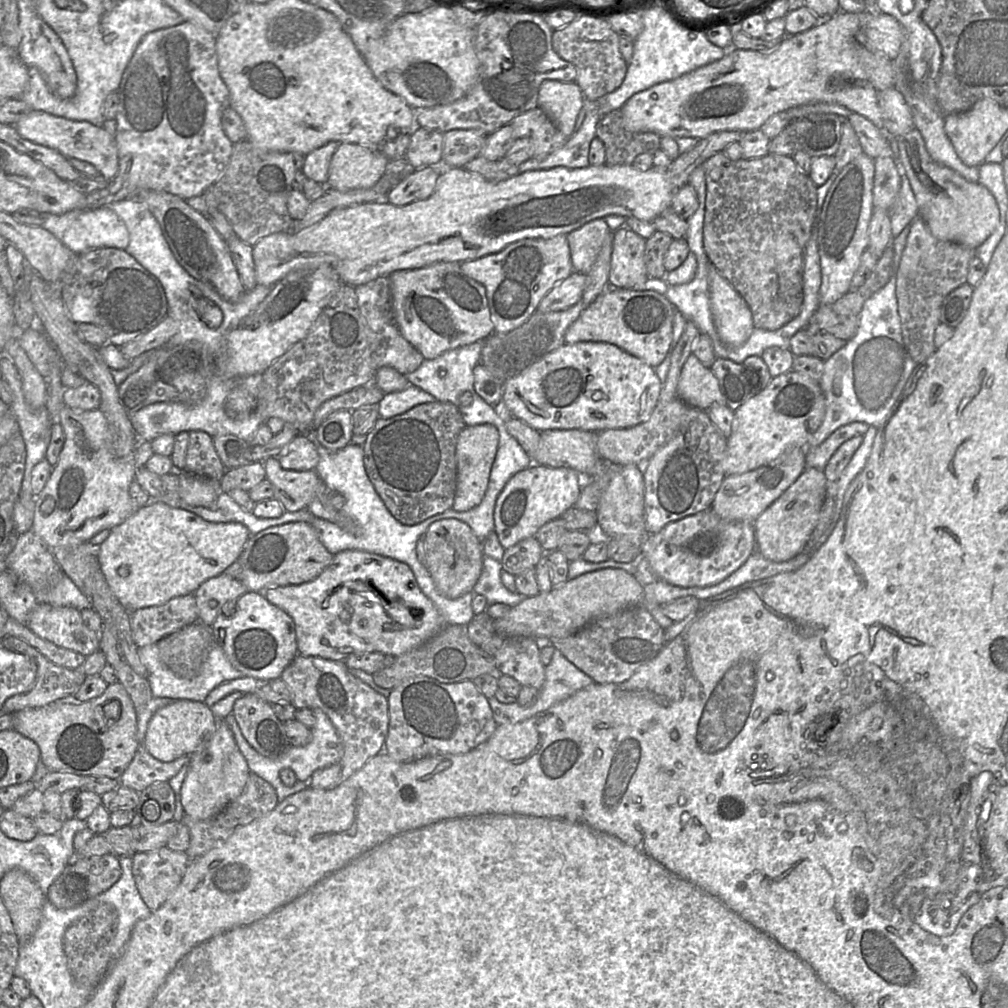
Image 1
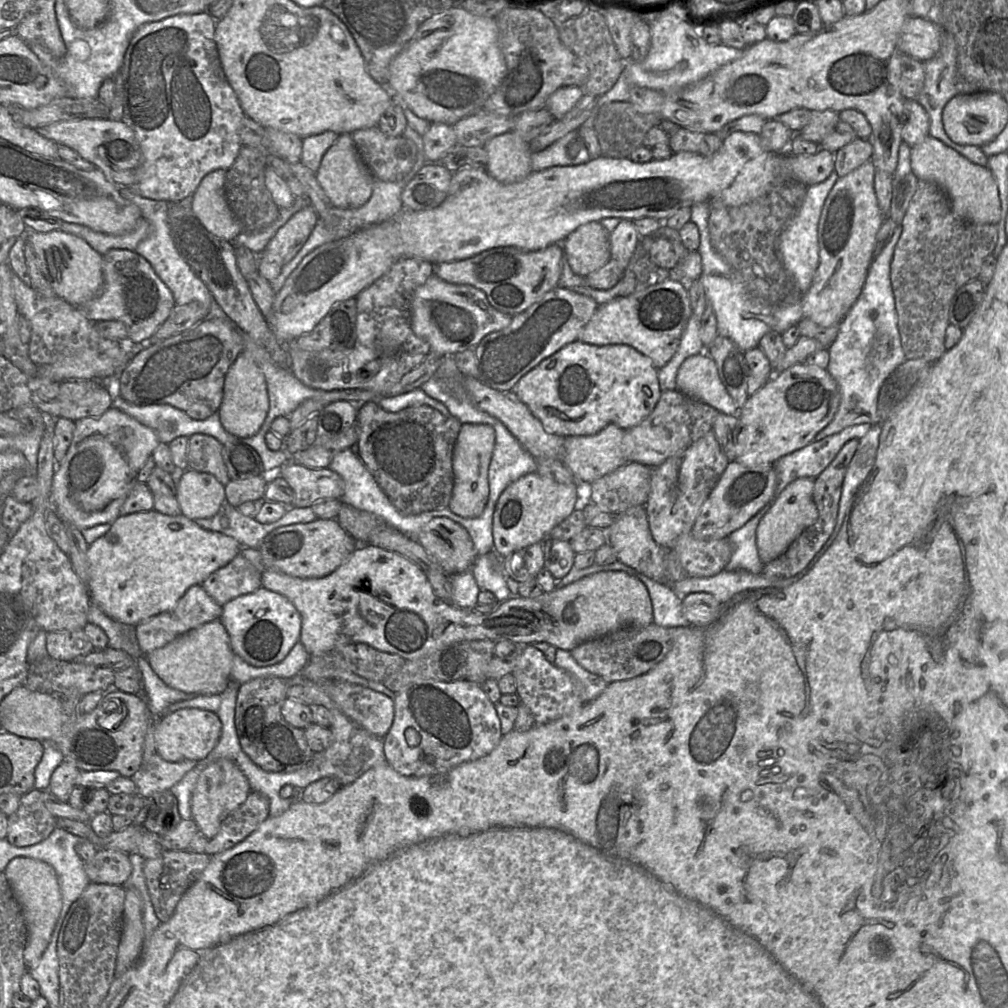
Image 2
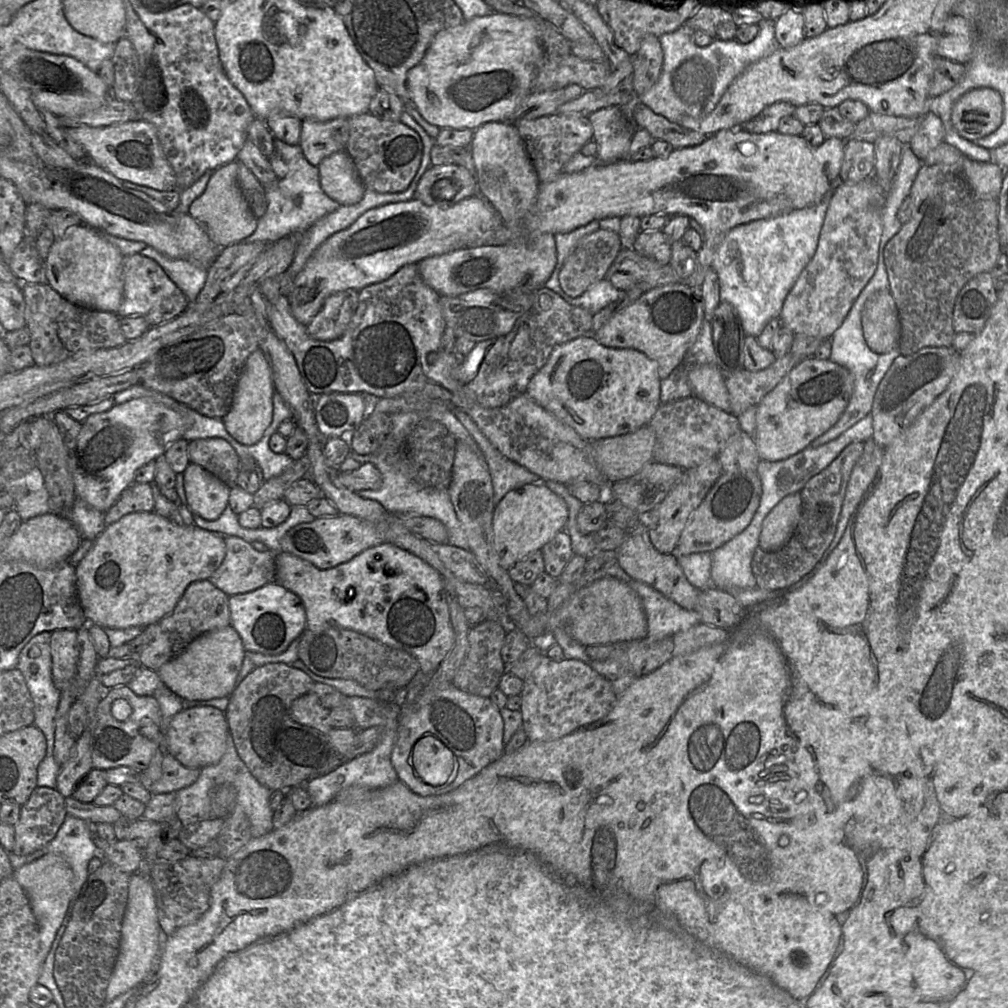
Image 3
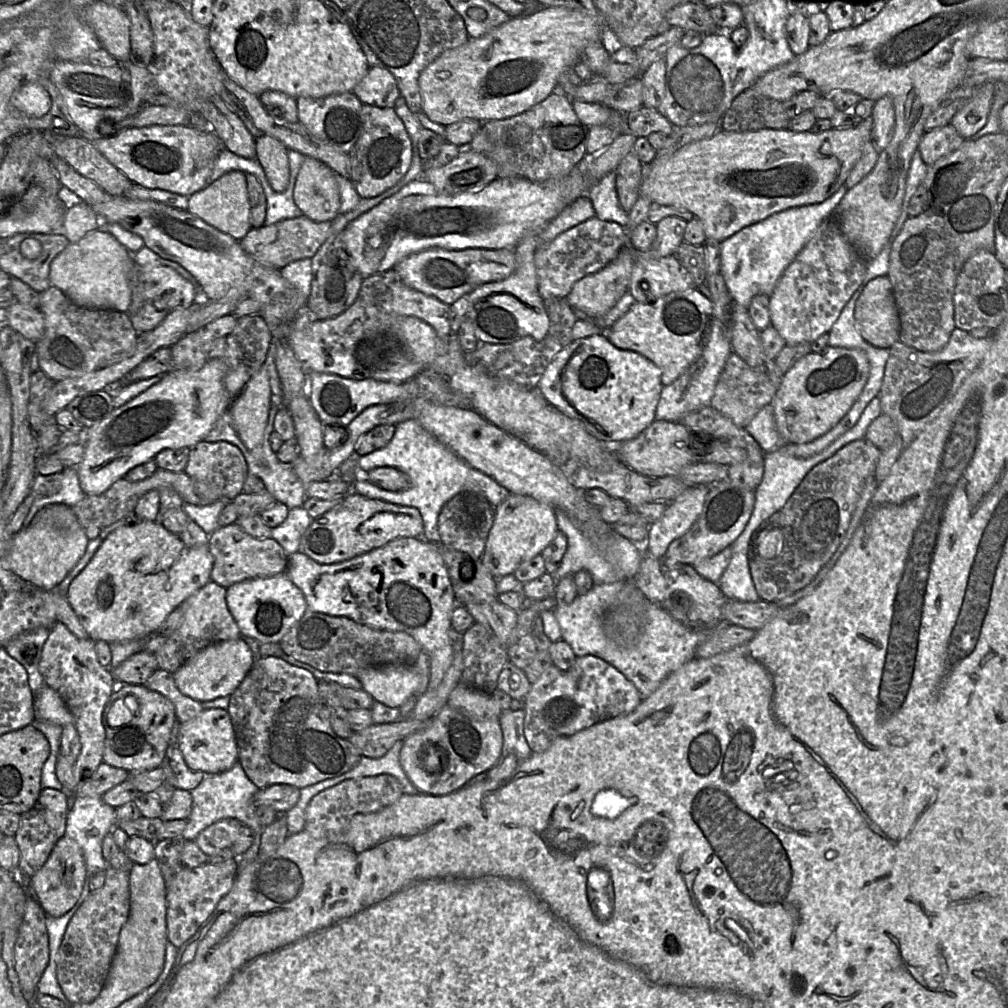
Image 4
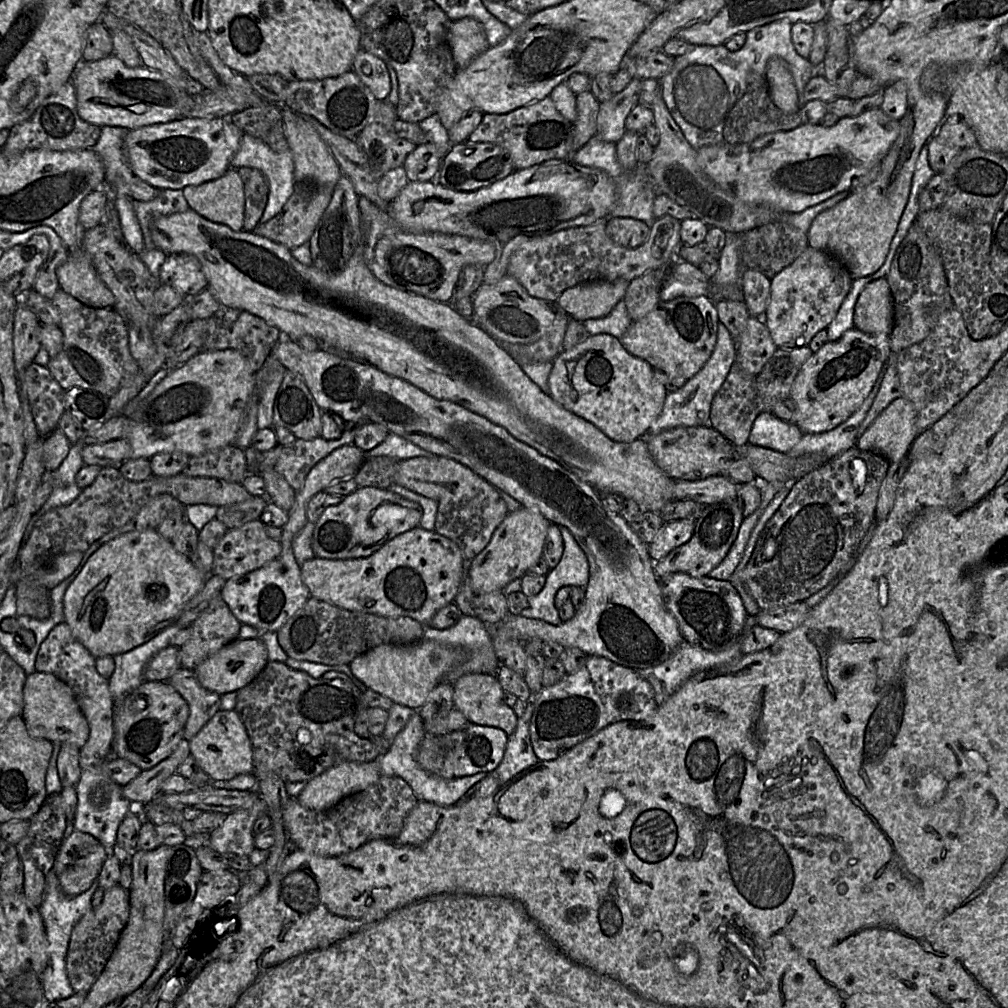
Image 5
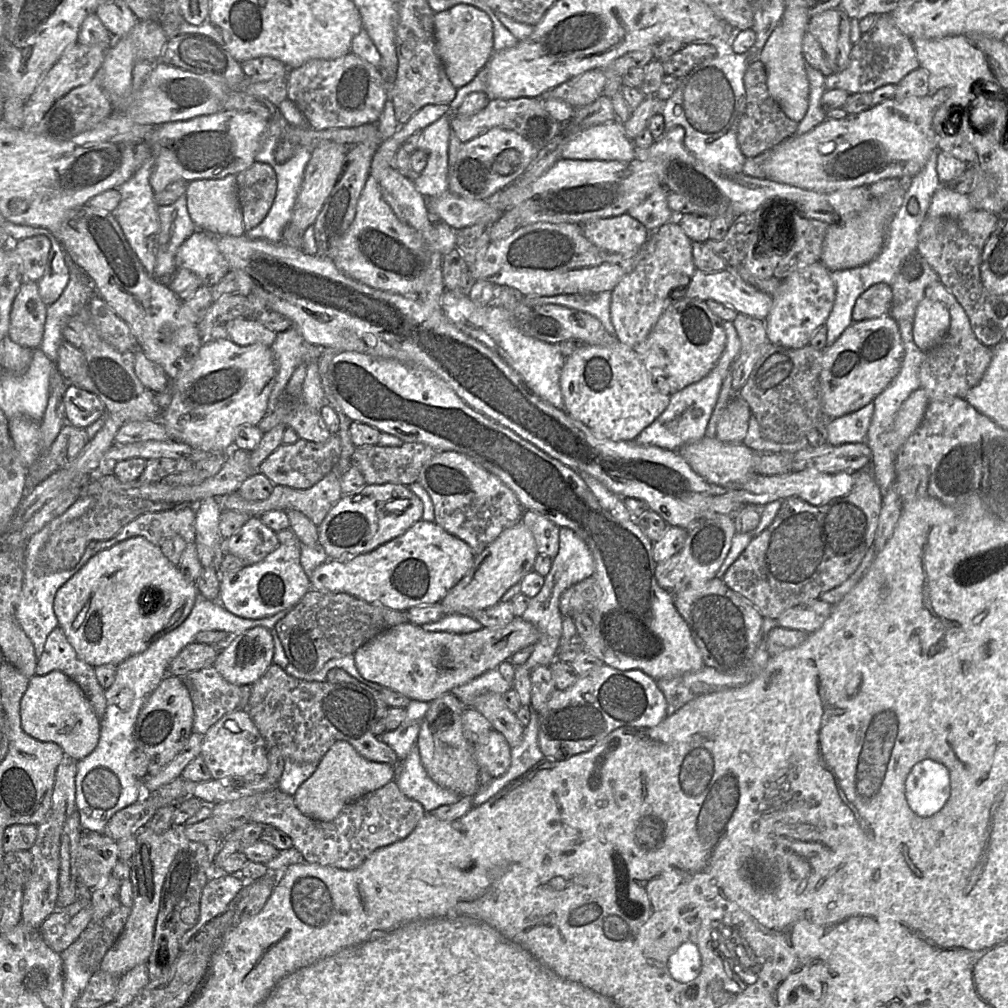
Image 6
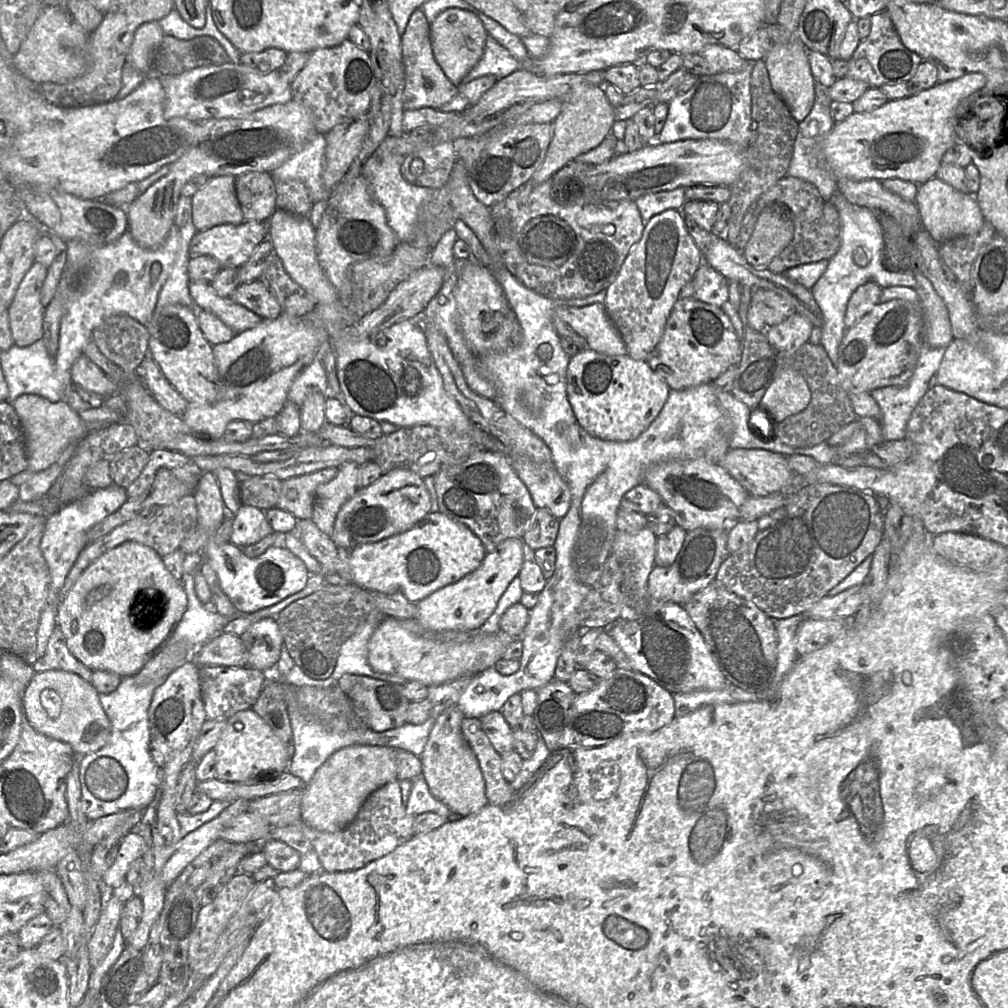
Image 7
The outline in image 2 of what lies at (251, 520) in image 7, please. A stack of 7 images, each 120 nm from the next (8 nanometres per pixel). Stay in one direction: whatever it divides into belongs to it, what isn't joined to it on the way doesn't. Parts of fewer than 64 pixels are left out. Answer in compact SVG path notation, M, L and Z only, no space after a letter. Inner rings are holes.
M239 552L227 565L211 573L201 583L207 594L220 606L262 587L263 569L256 568Z

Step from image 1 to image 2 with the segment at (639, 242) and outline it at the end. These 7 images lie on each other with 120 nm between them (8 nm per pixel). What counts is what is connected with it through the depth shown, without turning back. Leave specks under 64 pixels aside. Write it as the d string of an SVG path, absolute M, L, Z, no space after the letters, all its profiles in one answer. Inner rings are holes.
M621 219L610 234L611 258L618 262L620 268L626 269L640 238L633 221L626 219Z

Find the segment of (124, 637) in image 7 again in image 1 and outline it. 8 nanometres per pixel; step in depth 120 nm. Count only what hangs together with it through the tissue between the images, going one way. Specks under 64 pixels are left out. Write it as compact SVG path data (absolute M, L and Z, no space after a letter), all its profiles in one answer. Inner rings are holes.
M150 500L146 506L135 511L123 523L111 530L109 537L100 546L99 562L105 580L113 594L129 612L133 612L141 608L164 605L169 600L175 597L194 594L203 582L212 577L220 575L239 558L241 552L245 547L245 544L250 537L251 534L247 527L239 522L209 522L196 515L194 512L190 512L183 508L174 507L162 502L151 502Z

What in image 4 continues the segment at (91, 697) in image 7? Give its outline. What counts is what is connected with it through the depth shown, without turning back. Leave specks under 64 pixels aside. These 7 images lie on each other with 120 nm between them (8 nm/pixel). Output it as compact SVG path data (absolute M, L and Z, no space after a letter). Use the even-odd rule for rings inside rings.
M47 684L34 695L34 709L35 719L61 726L75 722L62 696Z

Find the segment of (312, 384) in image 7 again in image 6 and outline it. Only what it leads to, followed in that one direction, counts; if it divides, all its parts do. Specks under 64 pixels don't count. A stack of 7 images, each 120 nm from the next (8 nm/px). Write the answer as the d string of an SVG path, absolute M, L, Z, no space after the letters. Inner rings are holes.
M295 327L276 333L271 346L276 359L276 376L268 399L267 414L271 414L288 384L294 370L300 364L318 360L321 347L308 343Z

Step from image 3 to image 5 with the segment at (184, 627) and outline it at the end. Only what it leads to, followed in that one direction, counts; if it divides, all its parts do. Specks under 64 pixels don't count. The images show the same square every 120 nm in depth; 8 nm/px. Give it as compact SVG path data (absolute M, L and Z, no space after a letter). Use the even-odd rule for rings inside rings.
M215 597L190 625L192 634L179 649L181 668L195 669L237 639L241 625L223 598Z

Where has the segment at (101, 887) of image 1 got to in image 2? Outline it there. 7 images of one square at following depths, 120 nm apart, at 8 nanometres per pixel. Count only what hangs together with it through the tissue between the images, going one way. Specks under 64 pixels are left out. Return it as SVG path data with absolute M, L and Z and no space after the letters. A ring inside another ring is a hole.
M98 850L91 860L84 861L89 881L112 885L126 884L132 873L128 854L117 850Z

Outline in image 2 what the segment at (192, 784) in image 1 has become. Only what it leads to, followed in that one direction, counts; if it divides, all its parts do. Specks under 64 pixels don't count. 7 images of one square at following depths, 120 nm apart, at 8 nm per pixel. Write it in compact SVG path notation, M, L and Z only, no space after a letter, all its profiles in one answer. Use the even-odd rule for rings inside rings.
M223 758L206 767L198 777L191 799L192 820L199 832L213 838L222 821L246 801L250 791L247 777L233 761Z

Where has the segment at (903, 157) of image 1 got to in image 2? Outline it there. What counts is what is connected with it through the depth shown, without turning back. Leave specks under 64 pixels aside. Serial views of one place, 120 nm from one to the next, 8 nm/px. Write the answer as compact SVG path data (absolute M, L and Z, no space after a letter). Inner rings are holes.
M930 135L911 147L912 173L919 180L936 184L947 196L954 216L974 224L997 224L1001 219L1001 201L997 182L987 166L971 162L953 148Z

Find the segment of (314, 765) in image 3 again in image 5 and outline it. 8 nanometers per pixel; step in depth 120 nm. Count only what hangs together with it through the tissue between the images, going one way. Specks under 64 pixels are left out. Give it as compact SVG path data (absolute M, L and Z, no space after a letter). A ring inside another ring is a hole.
M269 661L261 673L252 682L237 692L236 706L234 710L240 716L250 738L253 749L253 774L257 779L260 775L277 774L285 782L308 782L326 770L343 762L369 763L381 756L379 747L372 739L361 738L354 732L354 726L357 719L368 710L368 706L363 698L363 693L350 681L346 682L339 679L324 680L322 678L313 678L308 673L292 669L283 662Z

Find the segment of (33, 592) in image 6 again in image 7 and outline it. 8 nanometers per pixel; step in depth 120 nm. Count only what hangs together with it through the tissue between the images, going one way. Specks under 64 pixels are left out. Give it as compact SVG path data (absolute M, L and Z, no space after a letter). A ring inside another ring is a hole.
M112 484L106 489L95 490L89 495L66 505L59 512L48 518L41 540L41 550L50 571L51 587L37 629L37 658L45 655L49 638L57 626L59 592L80 553L89 545L87 532L108 515L116 512L127 499L126 488Z

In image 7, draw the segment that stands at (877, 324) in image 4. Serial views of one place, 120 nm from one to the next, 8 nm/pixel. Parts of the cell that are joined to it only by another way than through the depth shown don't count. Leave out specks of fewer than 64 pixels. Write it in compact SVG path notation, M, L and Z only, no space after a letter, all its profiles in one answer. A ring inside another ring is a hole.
M868 282L853 292L844 316L845 331L856 325L861 318L881 303L881 291L882 288L876 283Z

